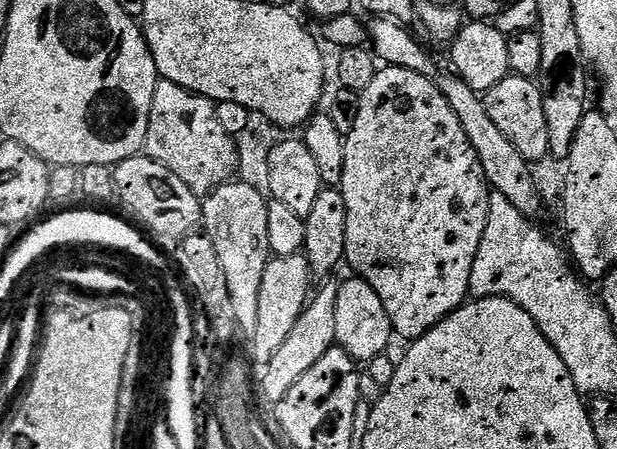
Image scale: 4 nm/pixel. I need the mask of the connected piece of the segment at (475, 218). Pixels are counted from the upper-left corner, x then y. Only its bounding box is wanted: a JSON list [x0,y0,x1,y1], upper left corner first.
[340,65,492,340]

